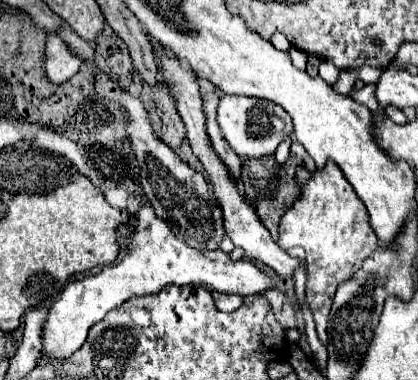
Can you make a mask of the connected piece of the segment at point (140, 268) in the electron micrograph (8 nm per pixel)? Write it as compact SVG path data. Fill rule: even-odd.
M143 202L137 214L133 238L127 242L127 254L119 264L103 268L99 274L83 280L73 280L61 292L59 300L49 308L47 324L43 330L43 354L51 358L67 358L79 350L87 338L89 328L103 320L105 314L133 296L159 294L163 286L205 286L219 294L251 296L273 288L273 280L259 272L249 260L233 262L223 250L201 252L179 240L171 228L155 214L151 202Z

